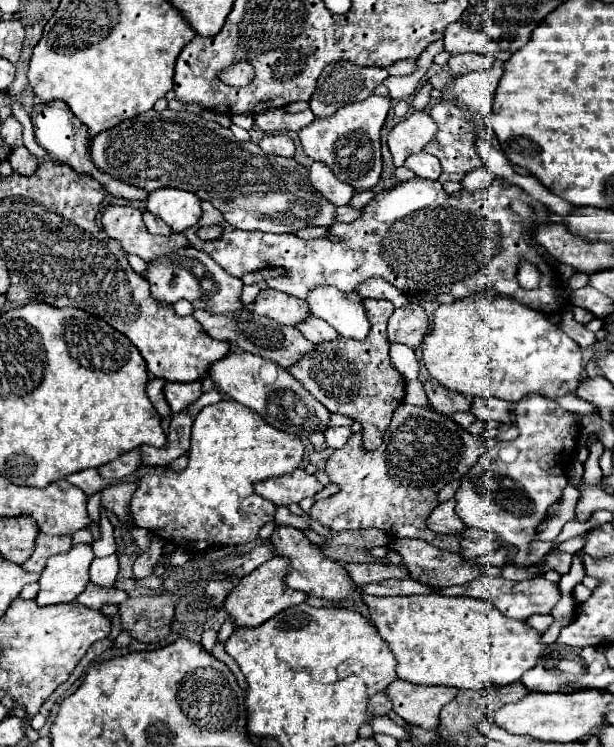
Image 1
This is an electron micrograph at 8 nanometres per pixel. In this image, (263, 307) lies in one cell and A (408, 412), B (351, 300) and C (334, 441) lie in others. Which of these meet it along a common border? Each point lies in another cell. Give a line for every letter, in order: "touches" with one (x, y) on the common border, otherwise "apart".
A: apart
B: touches (307, 306)
C: apart

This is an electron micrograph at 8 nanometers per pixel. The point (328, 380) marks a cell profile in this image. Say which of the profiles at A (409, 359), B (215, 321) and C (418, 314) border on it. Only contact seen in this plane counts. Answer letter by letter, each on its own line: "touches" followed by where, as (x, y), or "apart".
A: touches (394, 365)
B: touches (302, 356)
C: touches (387, 326)

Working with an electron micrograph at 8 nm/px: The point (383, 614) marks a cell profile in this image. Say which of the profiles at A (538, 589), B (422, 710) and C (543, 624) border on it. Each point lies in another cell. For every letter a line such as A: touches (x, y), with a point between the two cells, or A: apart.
A: touches (486, 600)
B: touches (428, 684)
C: touches (533, 628)

